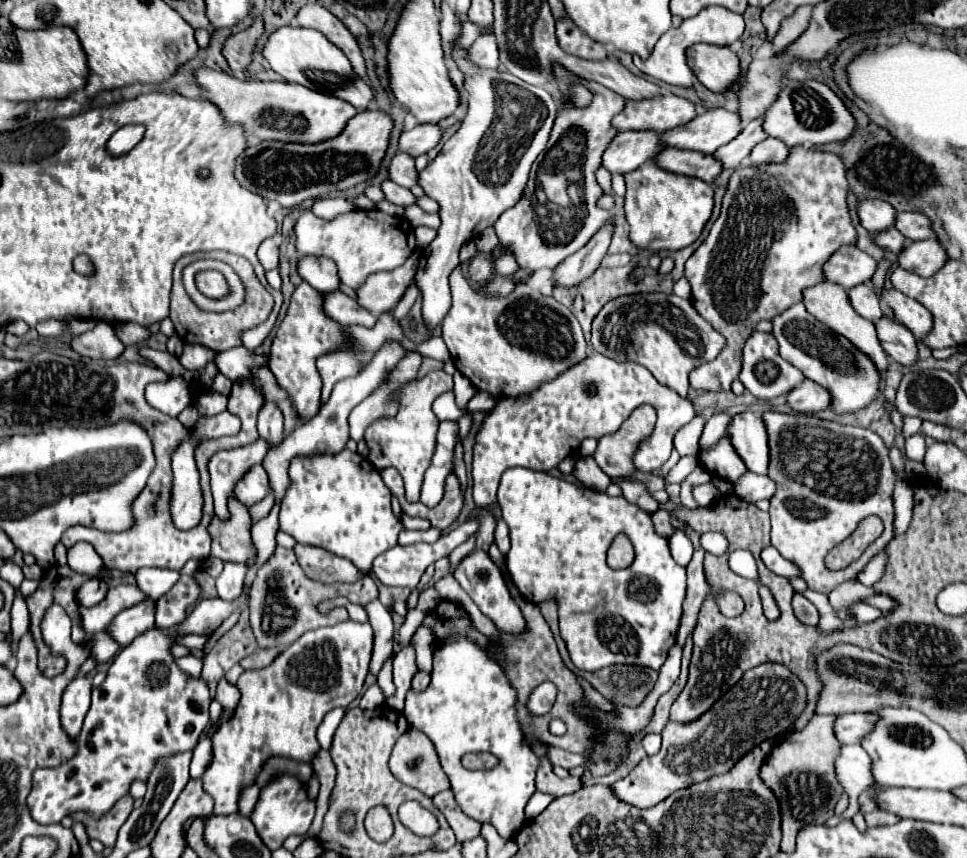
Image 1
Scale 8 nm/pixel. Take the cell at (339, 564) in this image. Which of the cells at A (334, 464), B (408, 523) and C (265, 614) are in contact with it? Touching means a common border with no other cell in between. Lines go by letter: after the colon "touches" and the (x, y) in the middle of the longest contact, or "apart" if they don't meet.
A: touches (334, 554)
B: apart
C: touches (318, 579)

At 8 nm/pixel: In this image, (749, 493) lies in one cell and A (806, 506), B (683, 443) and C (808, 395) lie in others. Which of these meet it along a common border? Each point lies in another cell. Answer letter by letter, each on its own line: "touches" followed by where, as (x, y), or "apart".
A: touches (774, 485)
B: apart
C: apart

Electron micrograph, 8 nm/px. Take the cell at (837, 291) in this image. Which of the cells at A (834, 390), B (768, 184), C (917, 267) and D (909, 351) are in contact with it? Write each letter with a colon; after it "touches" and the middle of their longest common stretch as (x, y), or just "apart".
A: touches (842, 336)
B: touches (809, 286)
C: apart
D: touches (878, 341)

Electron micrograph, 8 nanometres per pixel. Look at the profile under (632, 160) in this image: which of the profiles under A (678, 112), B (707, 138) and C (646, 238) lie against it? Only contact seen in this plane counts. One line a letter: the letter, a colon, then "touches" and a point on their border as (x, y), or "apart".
A: touches (638, 130)
B: touches (660, 140)
C: touches (638, 167)

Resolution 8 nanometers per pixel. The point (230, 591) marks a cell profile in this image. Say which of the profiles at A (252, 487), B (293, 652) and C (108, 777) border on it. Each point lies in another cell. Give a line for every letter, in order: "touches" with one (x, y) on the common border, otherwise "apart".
A: apart
B: apart
C: touches (231, 600)

